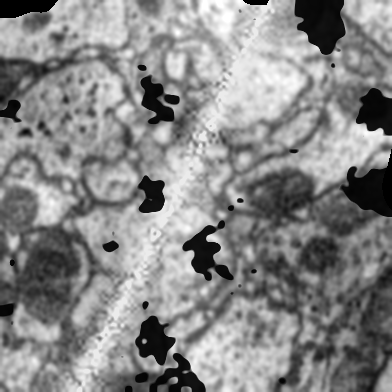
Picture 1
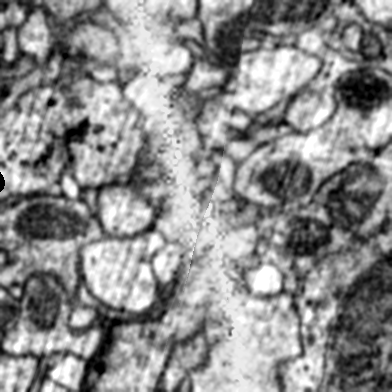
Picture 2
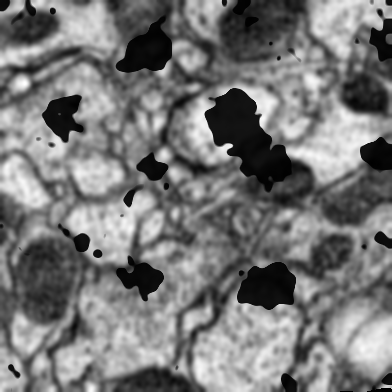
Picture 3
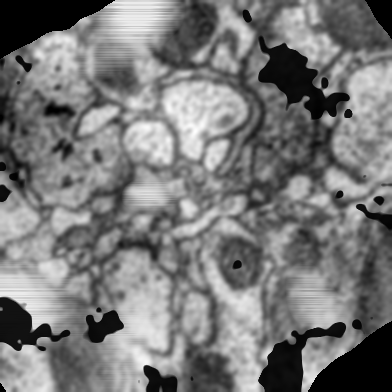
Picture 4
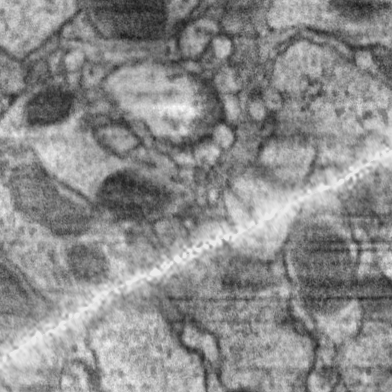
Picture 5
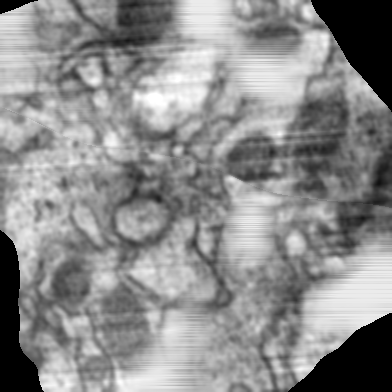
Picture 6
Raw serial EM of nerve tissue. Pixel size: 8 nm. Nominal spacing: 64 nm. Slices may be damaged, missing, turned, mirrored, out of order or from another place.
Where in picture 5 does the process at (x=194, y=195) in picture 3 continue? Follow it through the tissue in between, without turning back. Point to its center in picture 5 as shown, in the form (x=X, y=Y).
(x=189, y=176)

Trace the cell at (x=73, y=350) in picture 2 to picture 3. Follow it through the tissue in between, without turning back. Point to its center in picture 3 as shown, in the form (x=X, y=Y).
(x=48, y=267)

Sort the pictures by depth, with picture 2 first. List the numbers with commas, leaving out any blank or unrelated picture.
2, 4, 6, 1, 5, 3

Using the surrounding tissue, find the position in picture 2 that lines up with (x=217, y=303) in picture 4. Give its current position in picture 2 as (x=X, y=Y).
(x=305, y=134)

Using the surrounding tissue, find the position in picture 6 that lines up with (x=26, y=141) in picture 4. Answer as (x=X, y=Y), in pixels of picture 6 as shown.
(x=31, y=167)

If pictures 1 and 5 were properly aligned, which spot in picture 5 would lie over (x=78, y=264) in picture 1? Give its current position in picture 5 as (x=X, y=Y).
(x=297, y=257)

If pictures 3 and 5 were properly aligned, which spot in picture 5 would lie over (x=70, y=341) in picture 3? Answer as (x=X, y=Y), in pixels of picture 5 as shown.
(x=296, y=331)

